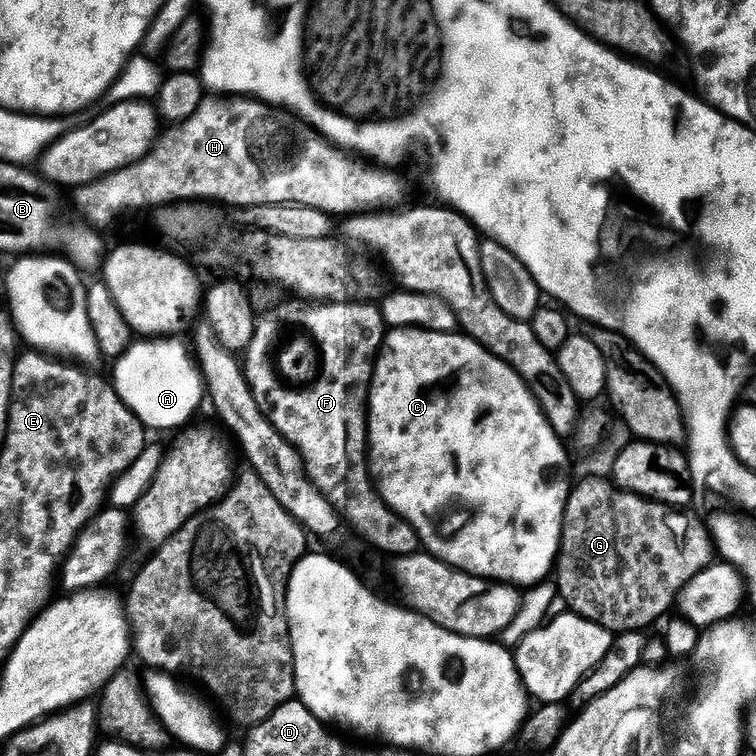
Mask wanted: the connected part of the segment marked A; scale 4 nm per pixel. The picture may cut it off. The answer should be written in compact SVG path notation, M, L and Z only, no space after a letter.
M144 338L132 343L115 361L115 390L121 402L144 423L145 429L183 429L199 410L200 402L205 401L206 385L197 361L191 355L180 356L176 343L172 338Z

